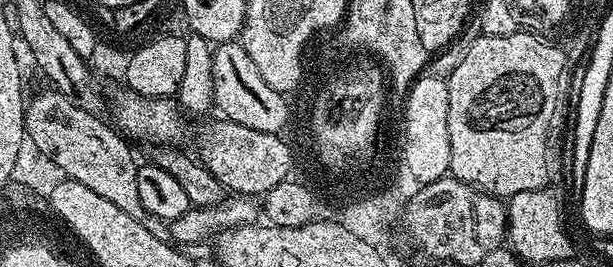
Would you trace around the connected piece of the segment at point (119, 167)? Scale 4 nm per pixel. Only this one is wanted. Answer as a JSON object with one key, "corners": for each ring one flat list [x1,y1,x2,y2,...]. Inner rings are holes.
{"corners":[[46,87,43,93,36,94,31,101,29,98,24,108,26,135,60,167,65,178,83,183,96,195,120,207,156,239,169,240,169,224,144,210,137,194,138,159,135,159,128,145,129,140,109,120,101,121,103,118,99,114,84,111,84,107,76,107,72,99,53,87]]}

